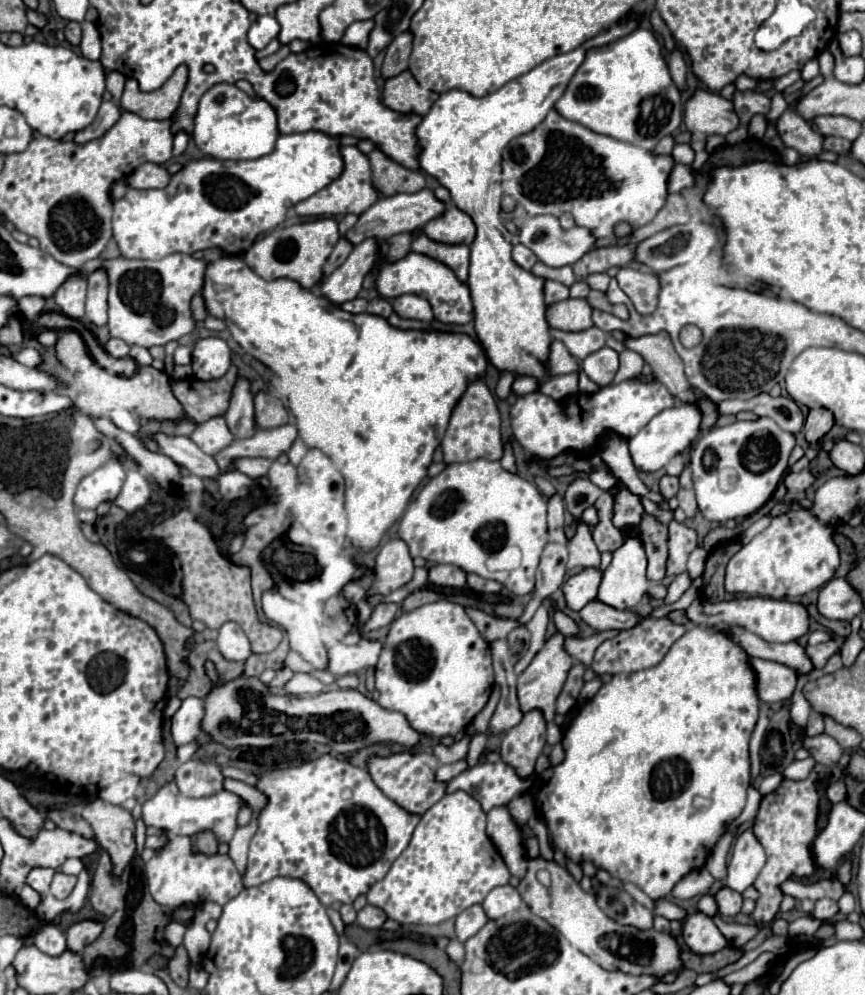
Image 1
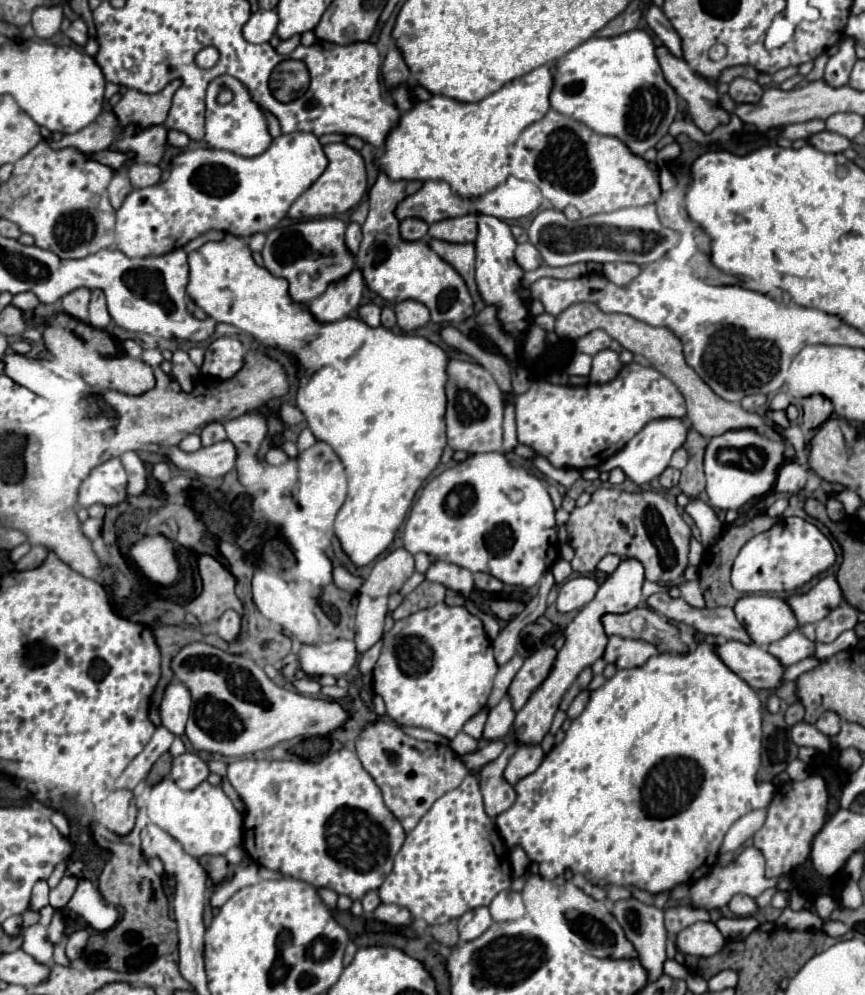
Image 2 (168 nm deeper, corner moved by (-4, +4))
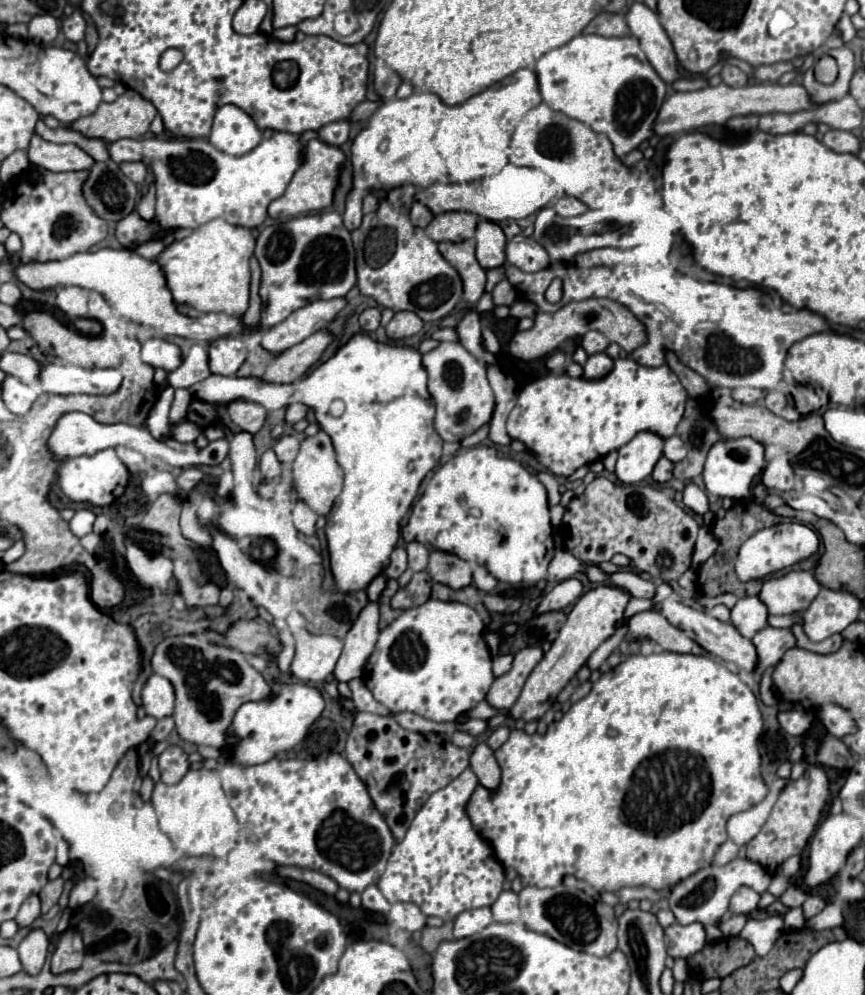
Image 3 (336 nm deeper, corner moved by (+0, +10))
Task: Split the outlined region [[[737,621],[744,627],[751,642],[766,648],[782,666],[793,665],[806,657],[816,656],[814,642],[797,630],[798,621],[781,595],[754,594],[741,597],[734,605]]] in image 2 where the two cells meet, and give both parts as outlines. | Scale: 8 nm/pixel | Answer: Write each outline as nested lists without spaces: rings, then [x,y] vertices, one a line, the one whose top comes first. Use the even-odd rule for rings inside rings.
[[[744,594],[734,605],[734,612],[751,642],[762,648],[797,630],[797,618],[781,595]]]
[[[793,630],[783,639],[770,643],[766,648],[782,666],[793,665],[806,657],[816,656],[814,642],[807,639],[799,630]]]

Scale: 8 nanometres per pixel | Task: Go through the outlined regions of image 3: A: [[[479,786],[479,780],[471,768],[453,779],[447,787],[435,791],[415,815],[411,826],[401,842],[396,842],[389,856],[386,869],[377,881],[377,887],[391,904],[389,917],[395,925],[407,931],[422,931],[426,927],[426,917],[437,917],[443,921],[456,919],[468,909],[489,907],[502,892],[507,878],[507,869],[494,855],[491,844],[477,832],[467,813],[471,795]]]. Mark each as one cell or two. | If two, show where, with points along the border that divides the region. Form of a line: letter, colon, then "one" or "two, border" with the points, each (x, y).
A: two, border (391, 904), (395, 901), (410, 901), (426, 916)

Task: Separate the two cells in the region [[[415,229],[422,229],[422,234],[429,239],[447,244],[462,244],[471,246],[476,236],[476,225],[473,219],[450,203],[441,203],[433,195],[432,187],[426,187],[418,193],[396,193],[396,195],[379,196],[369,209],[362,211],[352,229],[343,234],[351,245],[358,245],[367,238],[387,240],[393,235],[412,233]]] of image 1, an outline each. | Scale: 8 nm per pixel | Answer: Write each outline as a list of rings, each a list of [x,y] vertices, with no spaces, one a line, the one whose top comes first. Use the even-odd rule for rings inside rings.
[[[431,186],[418,191],[418,193],[396,193],[396,195],[379,196],[376,203],[360,213],[355,226],[344,233],[343,237],[354,246],[371,237],[387,240],[393,235],[412,233],[415,229],[424,229],[425,224],[429,223],[430,219],[442,215],[446,206],[445,203],[441,203],[435,198]]]
[[[450,203],[442,215],[425,224],[422,234],[439,243],[471,246],[476,236],[476,225],[465,211]]]

